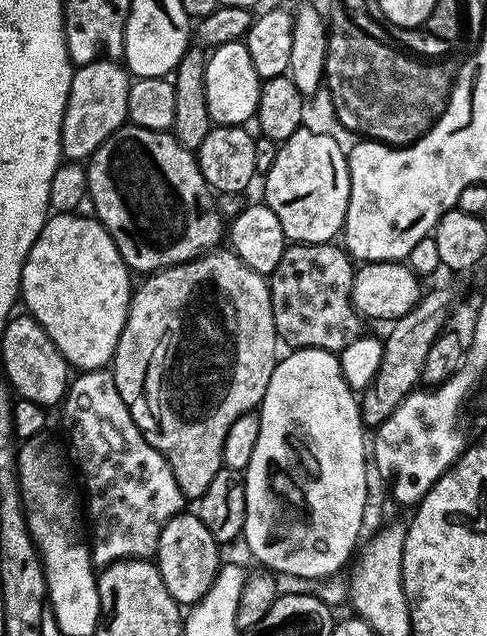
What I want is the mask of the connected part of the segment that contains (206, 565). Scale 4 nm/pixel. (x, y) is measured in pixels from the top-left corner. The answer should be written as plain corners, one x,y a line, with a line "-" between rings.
183,510
175,518
163,526
163,534
159,534
159,542
155,553
155,563
163,578
163,586
167,586
167,594
175,598
182,606
192,606
200,602
215,582
221,561
219,542
203,526
203,522
192,511

